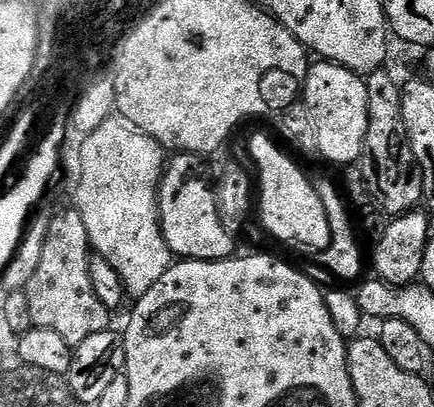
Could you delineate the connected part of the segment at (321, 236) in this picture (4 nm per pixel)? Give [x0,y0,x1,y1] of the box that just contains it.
[250,133,332,251]

